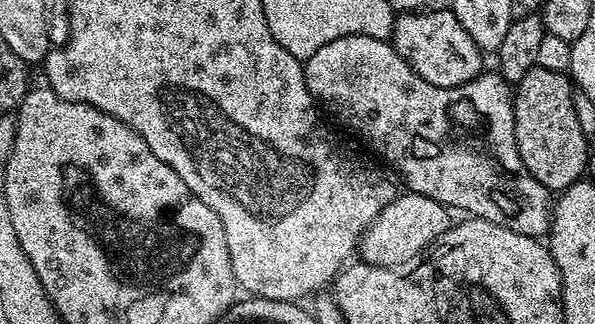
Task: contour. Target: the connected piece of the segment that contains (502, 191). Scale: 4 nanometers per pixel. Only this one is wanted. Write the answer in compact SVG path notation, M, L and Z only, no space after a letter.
M370 36L335 38L335 42L327 42L327 46L319 46L319 50L315 50L315 54L311 54L311 58L304 61L304 66L307 90L312 94L314 101L326 113L329 111L331 115L338 116L347 127L361 132L363 139L370 140L373 143L374 150L405 179L406 185L404 187L408 191L418 192L427 198L435 198L435 202L445 205L450 210L458 208L459 211L463 212L461 214L468 214L470 217L481 217L486 219L487 222L506 227L507 230L513 230L517 234L541 238L548 233L551 223L551 192L550 189L545 188L530 174L519 154L517 139L515 138L515 118L513 117L514 93L511 91L510 81L503 79L496 71L482 71L477 79L459 86L451 86L450 88L431 86L431 82L419 78L419 74L415 74L415 70L411 70L411 66L407 66L405 59L393 49L389 40L380 40Z

